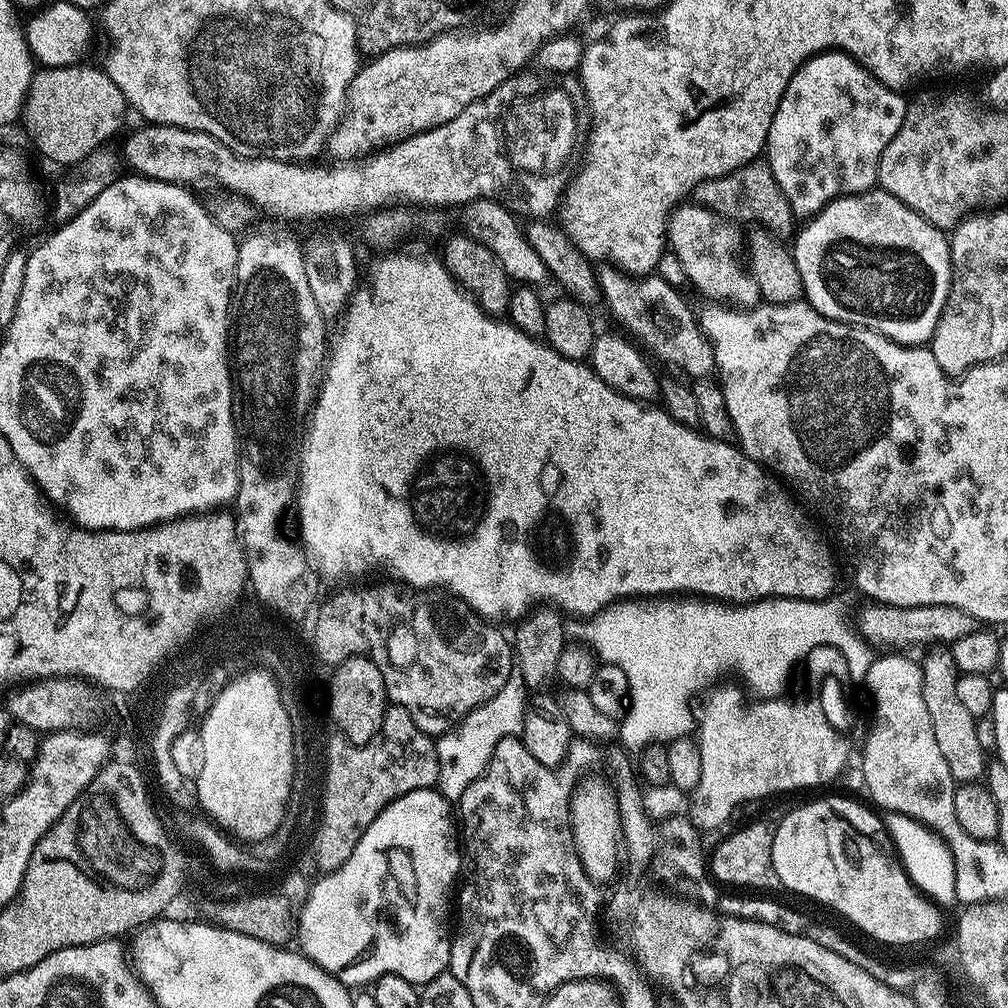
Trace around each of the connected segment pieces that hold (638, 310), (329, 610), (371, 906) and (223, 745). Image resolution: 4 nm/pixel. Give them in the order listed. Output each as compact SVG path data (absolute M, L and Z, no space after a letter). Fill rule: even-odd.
M615 266L601 267L598 279L603 303L608 303L613 314L652 351L664 360L673 360L685 372L685 377L708 378L717 371L712 342L701 327L697 313L692 313L691 306L680 297L681 289L667 284L659 274L633 278Z
M403 583L398 584L376 584L373 588L356 588L353 592L336 592L324 605L319 605L318 611L315 613L316 625L312 628L312 644L315 659L321 660L324 664L335 666L343 660L350 659L351 656L365 656L370 662L374 662L374 666L378 666L378 670L382 670L382 682L386 686L386 694L392 704L402 706L410 714L410 718L414 718L414 722L423 732L435 738L448 731L452 725L459 722L466 714L470 714L478 706L485 704L490 698L494 698L494 694L498 694L498 690L502 690L502 686L506 686L506 682L510 678L514 667L514 648L502 633L496 629L495 623L489 622L485 617L473 611L465 600L461 600L455 594L445 594L440 590L417 590L412 586L405 586Z
M436 788L402 794L370 822L354 846L354 854L338 870L321 875L309 890L304 908L298 912L299 951L352 990L371 985L382 974L398 974L398 978L417 986L428 984L449 971L454 889L461 872L462 844L450 801Z
M244 676L233 678L217 694L216 700L202 716L204 725L200 728L200 777L194 786L195 799L200 799L203 815L225 833L235 836L264 836L264 832L272 832L276 828L276 820L280 820L280 808L284 808L284 796L288 796L288 776L292 776L292 752L288 752L288 720L284 720L284 708L276 701L276 688L272 688L272 680L268 676Z

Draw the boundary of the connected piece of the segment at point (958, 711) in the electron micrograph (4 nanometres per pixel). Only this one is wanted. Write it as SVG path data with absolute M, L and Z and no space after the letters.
M932 646L925 652L928 653L924 660L919 661L922 670L922 699L926 702L926 711L930 713L934 742L938 742L938 750L942 758L946 758L946 766L950 766L950 774L957 785L975 784L985 775L986 753L978 743L977 717L968 713L958 698L960 673L954 666L951 647Z

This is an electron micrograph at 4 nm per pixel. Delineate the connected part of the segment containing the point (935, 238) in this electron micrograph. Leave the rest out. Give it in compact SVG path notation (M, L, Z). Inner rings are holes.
M883 190L857 192L854 196L837 196L817 216L811 217L805 224L808 225L801 232L799 229L795 233L796 248L794 246L791 249L791 254L796 260L802 276L803 299L807 300L814 310L818 310L831 320L837 320L843 324L856 324L859 328L869 328L880 332L886 338L899 344L924 346L931 341L934 330L938 326L938 318L944 313L946 298L950 294L952 285L952 249L949 237L941 229L935 228L933 224L926 222L926 218L922 218L914 210L910 210L905 204L898 202L898 198L894 198L894 194Z

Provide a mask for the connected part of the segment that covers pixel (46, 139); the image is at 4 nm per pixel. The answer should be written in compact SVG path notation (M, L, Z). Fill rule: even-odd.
M87 63L65 68L33 71L28 93L24 98L22 125L32 144L48 160L71 166L86 158L90 150L107 145L108 140L124 124L126 101L122 90L114 86L103 67L87 68Z

